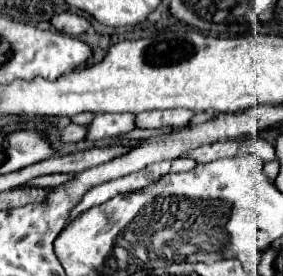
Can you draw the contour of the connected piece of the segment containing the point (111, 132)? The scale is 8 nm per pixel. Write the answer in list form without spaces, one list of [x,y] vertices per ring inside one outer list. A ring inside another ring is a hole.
[[[97,114],[89,124],[87,140],[121,136],[135,130],[135,114]]]

